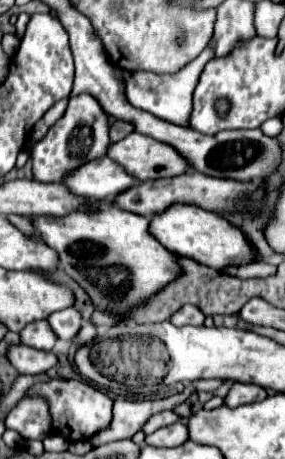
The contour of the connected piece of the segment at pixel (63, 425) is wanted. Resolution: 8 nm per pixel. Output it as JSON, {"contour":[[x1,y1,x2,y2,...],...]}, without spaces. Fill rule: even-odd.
{"contour":[[50,380,50,382,36,384,34,388,30,388,28,396,34,396,34,394,48,398,50,412,52,412,52,418,54,418,54,432,62,434,70,442,90,438,98,430,106,428,112,420,113,400,108,398,104,392,96,390,87,381]]}

